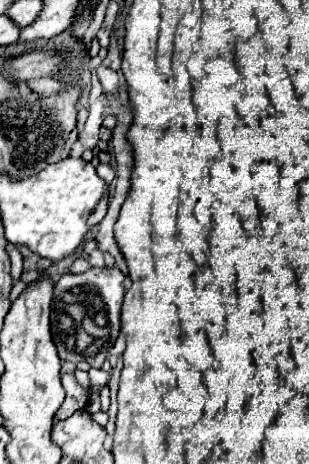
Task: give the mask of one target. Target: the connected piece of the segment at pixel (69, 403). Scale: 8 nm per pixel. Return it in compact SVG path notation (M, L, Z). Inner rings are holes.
M64 374L64 376L62 376L62 386L64 386L64 390L66 390L66 400L64 400L64 404L60 406L60 410L56 412L56 416L58 416L60 420L72 416L76 410L86 408L86 402L88 402L88 394L86 394L86 390L74 380L74 374Z

